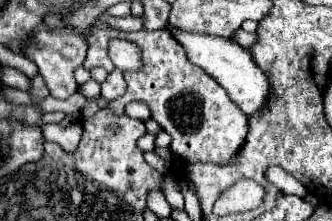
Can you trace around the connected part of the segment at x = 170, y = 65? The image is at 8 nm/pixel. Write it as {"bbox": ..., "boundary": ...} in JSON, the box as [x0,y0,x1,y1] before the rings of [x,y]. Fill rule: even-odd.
{"bbox":[84,22,248,173],"boundary":[[[106,22],[92,24],[84,40],[88,44],[88,54],[84,68],[90,70],[94,66],[106,68],[106,72],[114,70],[112,60],[108,58],[108,40],[110,38],[126,38],[136,42],[142,50],[142,70],[140,72],[124,72],[124,80],[128,84],[126,92],[108,104],[112,114],[122,114],[124,104],[142,100],[150,106],[152,118],[172,136],[170,150],[178,154],[174,167],[177,173],[182,173],[183,162],[216,162],[226,164],[240,150],[248,132],[248,118],[242,114],[238,106],[232,106],[224,88],[210,78],[202,68],[194,66],[186,58],[186,50],[182,44],[166,30],[140,30],[140,32],[124,32],[108,26]]]}

